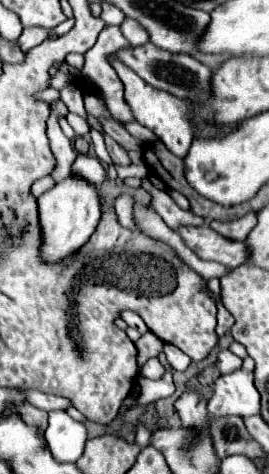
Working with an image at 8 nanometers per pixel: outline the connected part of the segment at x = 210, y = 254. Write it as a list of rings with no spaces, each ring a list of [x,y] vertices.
[[[180,226],[178,234],[182,236],[184,244],[194,250],[202,260],[214,260],[232,268],[246,262],[244,242],[224,240],[220,234],[212,232],[210,226]]]

